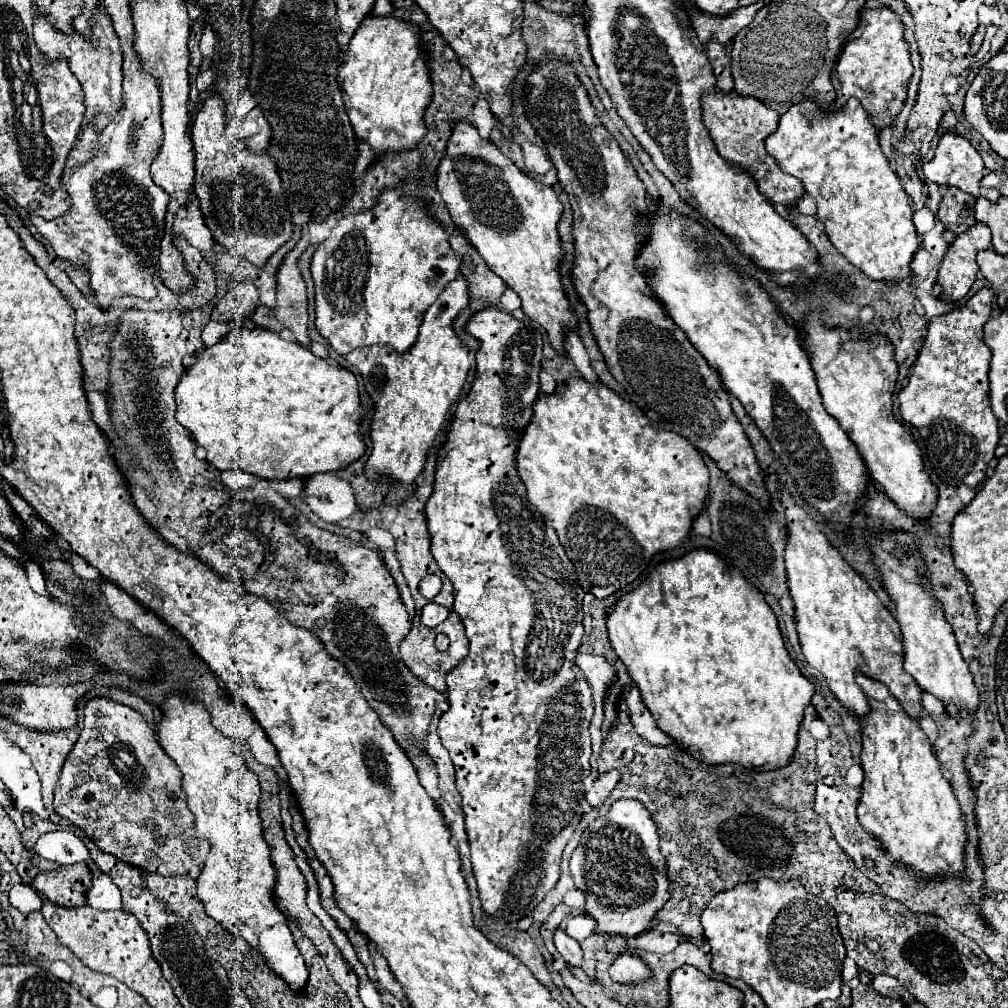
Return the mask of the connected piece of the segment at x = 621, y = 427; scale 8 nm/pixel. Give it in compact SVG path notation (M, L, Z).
M570 377L566 381L566 389L560 389L552 395L546 395L546 393L538 395L538 401L534 401L534 415L530 419L530 425L526 425L526 429L522 433L522 441L518 443L518 449L516 449L516 469L518 469L518 475L522 477L524 487L526 487L528 501L540 511L546 525L552 525L556 529L556 533L562 541L562 547L566 549L566 555L570 557L570 561L576 567L578 581L580 581L582 589L592 593L598 599L612 595L614 591L632 583L644 571L644 567L648 565L648 561L652 559L654 553L678 547L682 543L682 539L690 533L692 519L704 509L704 503L708 497L708 467L704 465L700 451L690 441L686 441L678 433L654 429L650 425L650 419L642 413L642 409L638 409L638 405L624 401L618 393L608 389L604 383L594 385L582 377Z

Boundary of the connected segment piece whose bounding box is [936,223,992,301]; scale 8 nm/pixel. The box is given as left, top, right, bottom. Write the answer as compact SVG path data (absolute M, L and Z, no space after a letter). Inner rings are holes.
M976 223L966 233L958 235L942 259L936 285L940 285L942 301L960 301L972 287L978 275L976 253L990 249L990 229Z

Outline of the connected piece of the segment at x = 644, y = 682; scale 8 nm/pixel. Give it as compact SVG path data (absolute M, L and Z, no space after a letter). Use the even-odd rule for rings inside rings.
M694 549L678 559L668 559L664 563L660 563L650 573L650 577L646 581L642 581L634 591L626 593L612 607L606 609L606 627L608 627L608 637L610 637L614 653L626 665L632 681L638 685L642 699L644 699L646 707L650 709L650 713L654 715L654 719L658 721L660 729L666 731L682 747L690 749L690 753L694 757L698 757L700 761L704 761L708 765L740 763L740 765L756 769L756 771L768 771L774 767L782 767L790 761L790 757L796 749L796 733L804 719L804 707L810 703L810 699L814 695L814 683L808 681L800 673L798 665L788 655L782 635L780 635L780 629L778 629L776 615L772 613L770 605L764 601L764 595L758 593L758 589L754 589L754 585L750 585L750 581L746 581L742 577L742 573L730 571L728 565L722 561L722 557L718 557L714 551Z

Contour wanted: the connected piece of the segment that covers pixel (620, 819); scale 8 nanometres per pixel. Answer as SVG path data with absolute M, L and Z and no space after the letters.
M632 799L616 801L604 817L582 835L570 859L576 887L586 891L586 911L596 919L596 931L606 935L638 935L668 901L666 861L660 855L658 831L646 807Z

